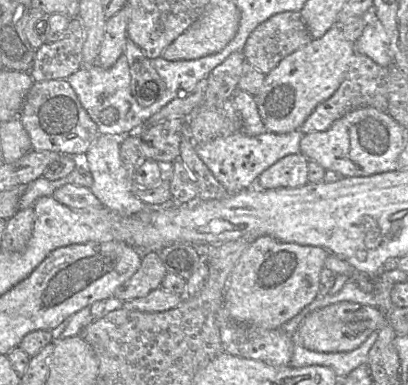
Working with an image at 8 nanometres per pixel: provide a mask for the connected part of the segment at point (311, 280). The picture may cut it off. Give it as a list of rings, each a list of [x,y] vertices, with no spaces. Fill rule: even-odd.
[[[271,236],[255,238],[229,276],[223,301],[227,315],[238,323],[279,329],[318,296],[320,273],[328,254],[320,246],[282,242]]]

